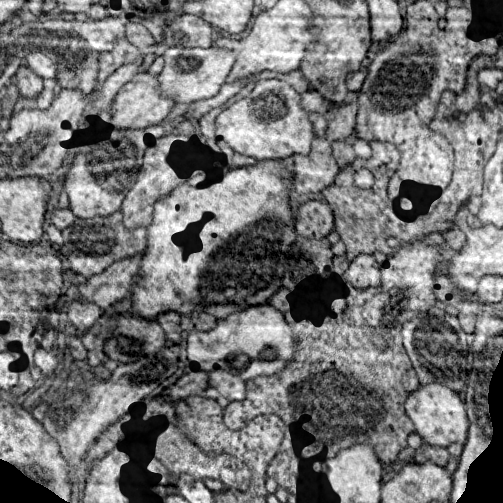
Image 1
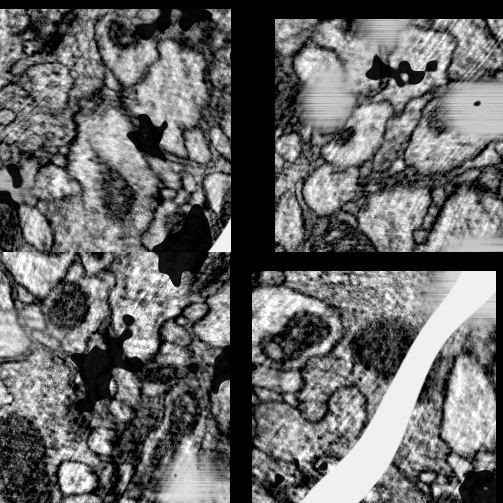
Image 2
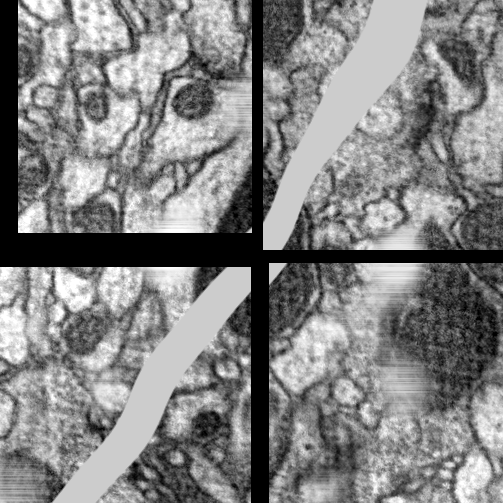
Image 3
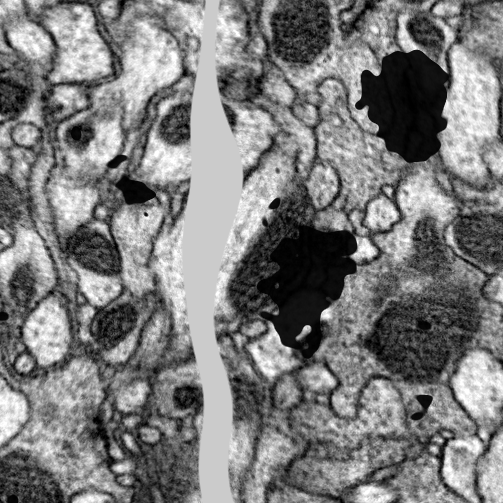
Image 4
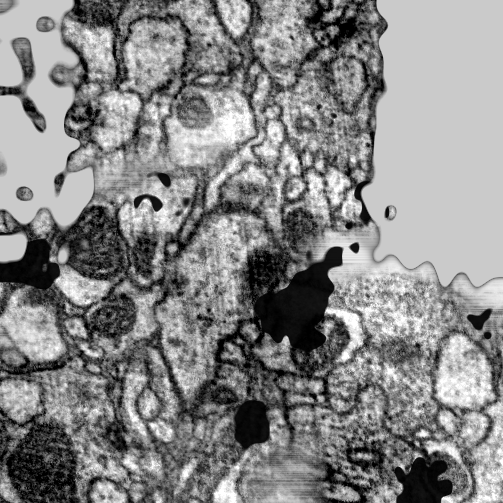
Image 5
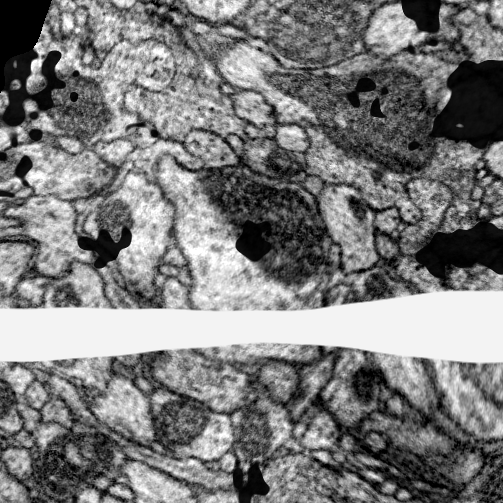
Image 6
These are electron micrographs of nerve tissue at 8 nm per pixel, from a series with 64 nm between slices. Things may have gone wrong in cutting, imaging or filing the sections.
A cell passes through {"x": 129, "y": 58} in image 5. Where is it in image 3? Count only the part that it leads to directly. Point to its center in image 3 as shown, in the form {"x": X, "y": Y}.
{"x": 141, "y": 73}

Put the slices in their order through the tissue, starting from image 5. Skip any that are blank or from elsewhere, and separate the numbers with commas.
5, 2, 1, 4, 6, 3

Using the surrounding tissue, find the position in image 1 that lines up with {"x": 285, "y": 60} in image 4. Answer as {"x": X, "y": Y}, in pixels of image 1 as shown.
{"x": 368, "y": 100}

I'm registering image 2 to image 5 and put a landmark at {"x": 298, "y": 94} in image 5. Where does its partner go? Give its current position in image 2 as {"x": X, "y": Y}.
{"x": 1, "y": 94}

